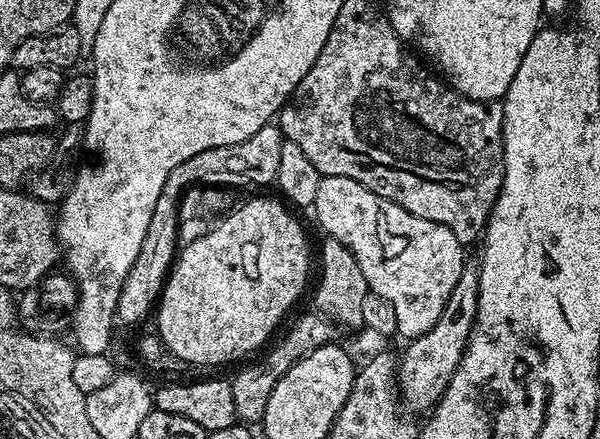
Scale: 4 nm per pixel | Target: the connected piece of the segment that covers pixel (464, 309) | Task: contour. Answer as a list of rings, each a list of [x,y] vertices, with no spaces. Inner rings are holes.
[[[467,267],[459,275],[459,283],[451,290],[450,297],[443,307],[443,315],[423,335],[412,338],[405,349],[405,354],[400,354],[397,362],[397,383],[399,397],[406,410],[414,414],[424,414],[432,410],[433,406],[441,400],[447,391],[451,379],[465,354],[469,336],[477,323],[477,300],[479,299],[479,283],[477,282],[477,269]],[[417,412],[417,413],[416,413]]]

